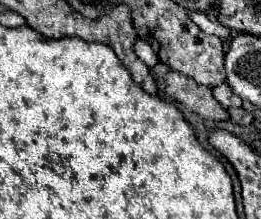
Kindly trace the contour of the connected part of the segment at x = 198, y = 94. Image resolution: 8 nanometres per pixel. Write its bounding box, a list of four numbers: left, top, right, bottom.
[150,62,228,120]

